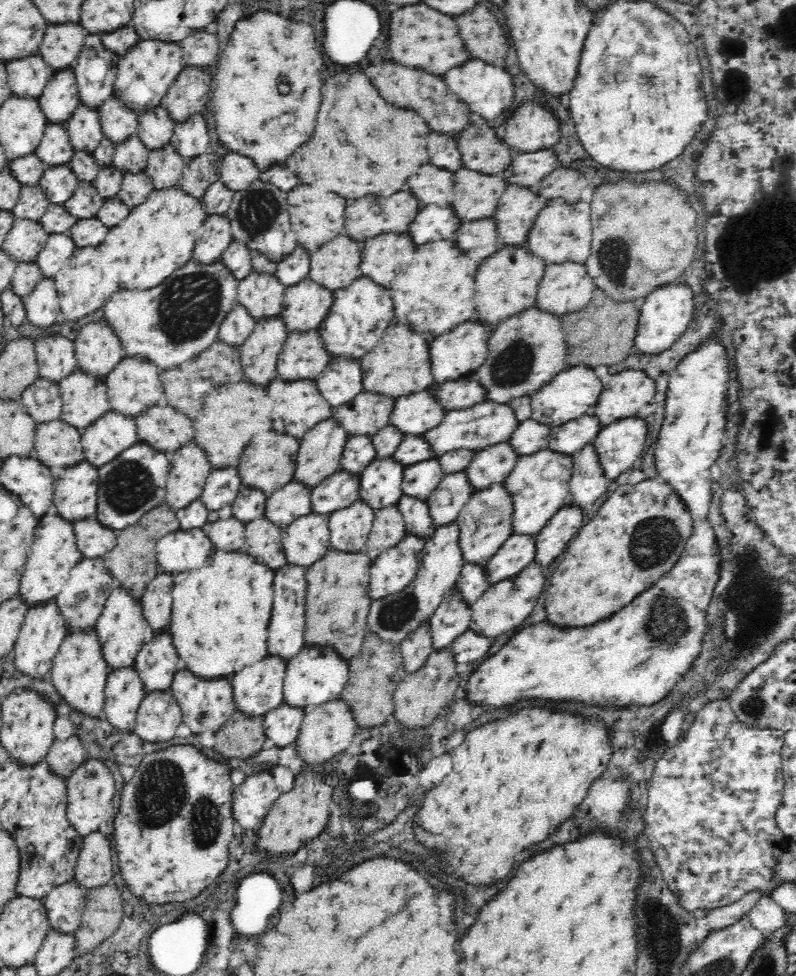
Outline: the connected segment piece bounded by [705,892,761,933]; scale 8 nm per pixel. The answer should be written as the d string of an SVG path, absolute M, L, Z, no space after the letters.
M749 892L732 904L707 910L705 919L708 933L724 930L736 924L742 917L748 915L760 897L758 892Z

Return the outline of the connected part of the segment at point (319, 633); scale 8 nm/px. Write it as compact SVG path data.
M331 550L306 570L306 646L334 649L341 659L350 662L361 653L367 636L367 616L372 602L371 563L365 554Z

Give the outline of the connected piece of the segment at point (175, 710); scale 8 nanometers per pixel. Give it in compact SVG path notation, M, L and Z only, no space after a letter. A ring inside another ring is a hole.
M154 691L140 705L135 733L146 742L166 742L176 736L183 722L178 702L170 692Z

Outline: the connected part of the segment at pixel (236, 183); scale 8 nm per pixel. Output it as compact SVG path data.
M228 152L221 165L220 181L228 190L240 192L248 190L262 172L257 169L250 158L238 153Z

